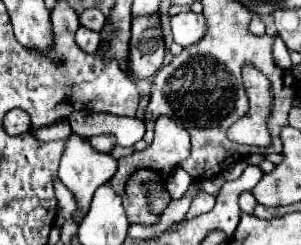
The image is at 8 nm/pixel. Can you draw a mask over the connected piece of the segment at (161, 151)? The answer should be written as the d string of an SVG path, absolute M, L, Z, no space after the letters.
M160 116L156 118L154 126L154 142L142 150L134 152L130 156L118 158L118 170L114 178L110 178L110 186L114 186L114 192L122 198L122 206L126 210L126 216L132 224L142 224L142 226L154 226L160 222L160 216L154 218L150 214L150 202L146 202L146 182L162 182L166 184L166 178L174 172L174 168L190 156L190 138L182 126L176 126L174 120Z

